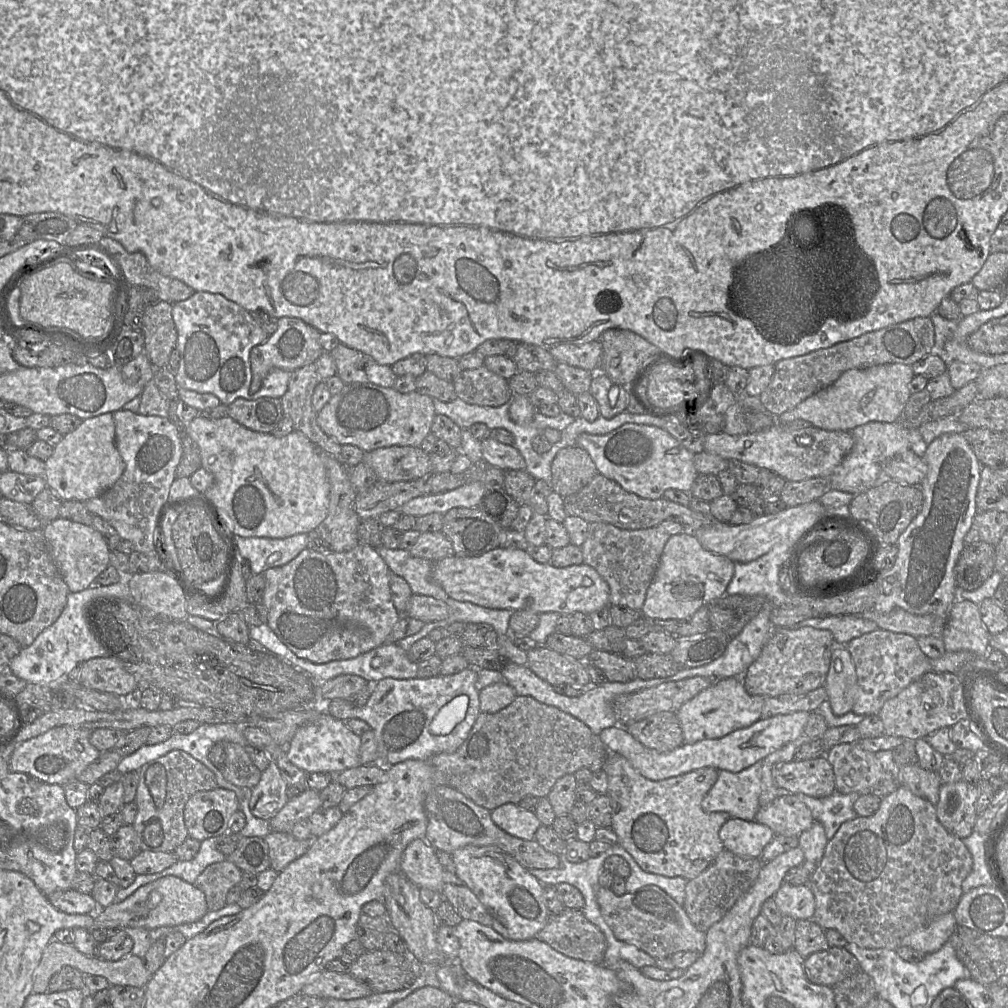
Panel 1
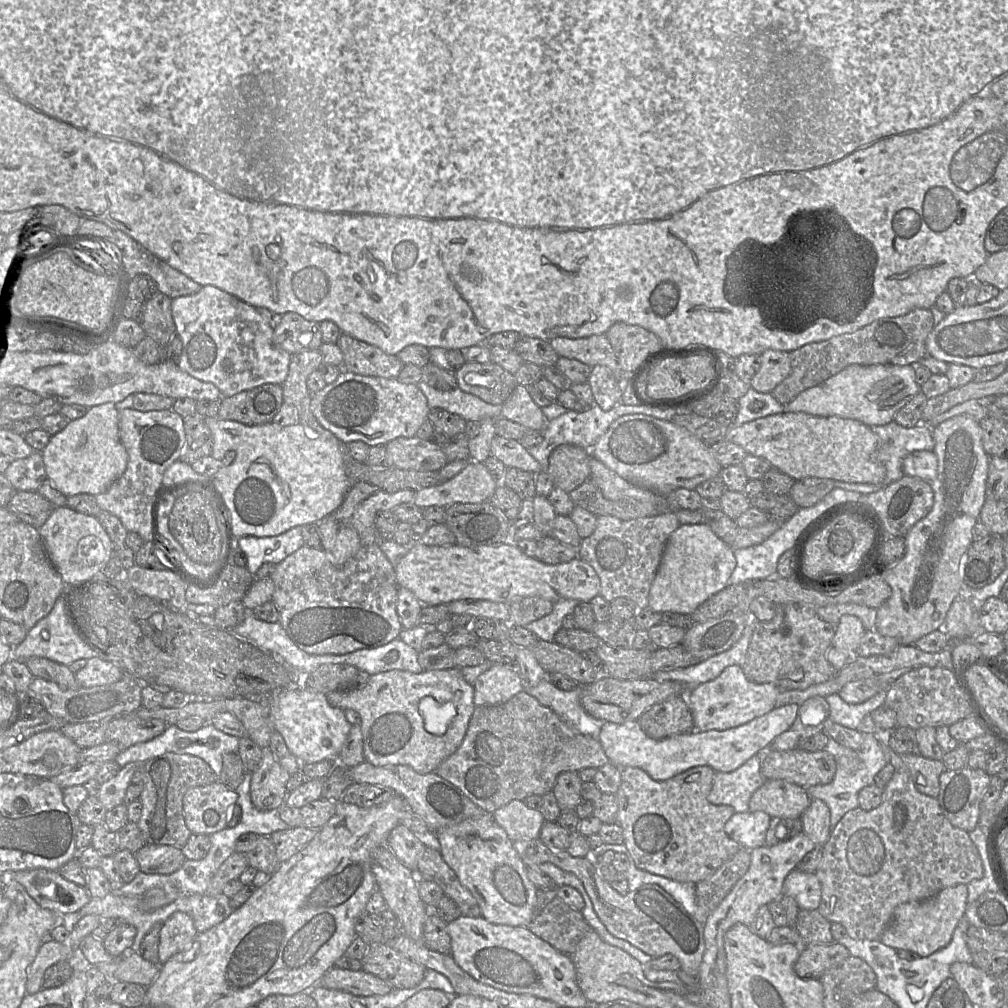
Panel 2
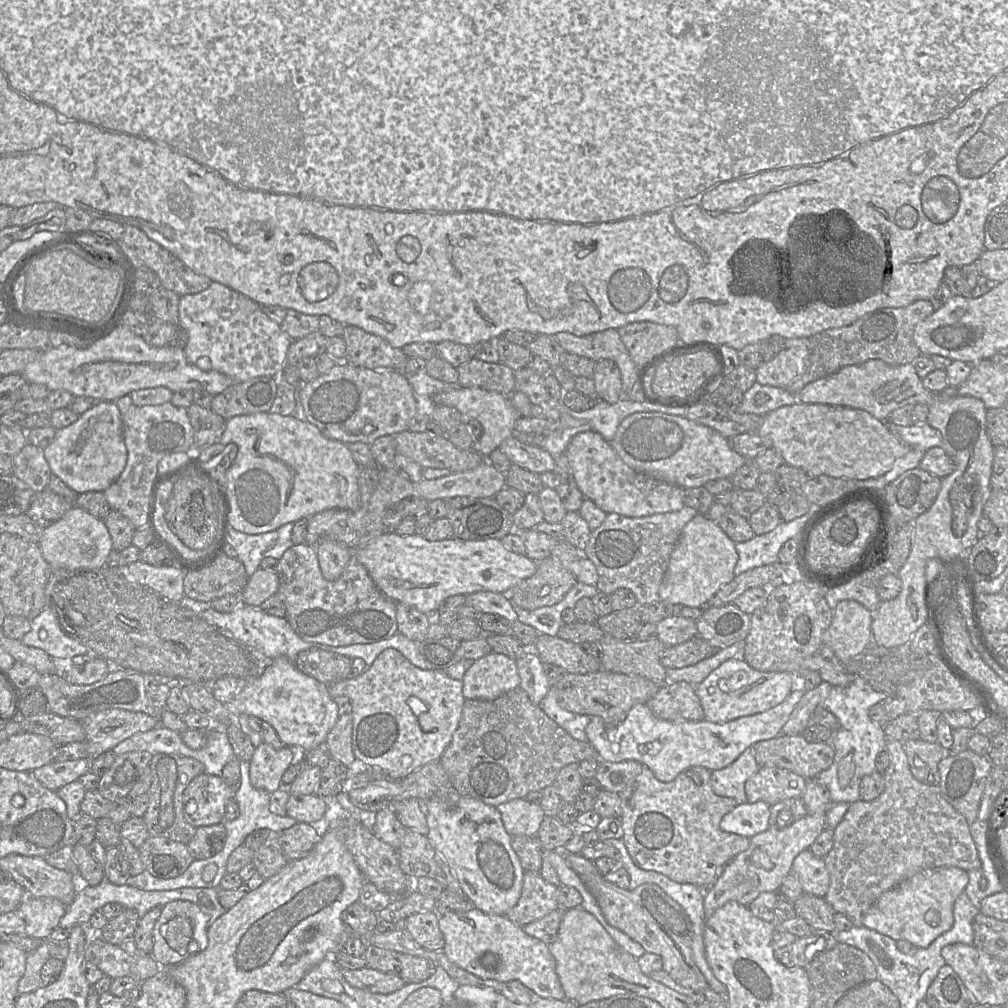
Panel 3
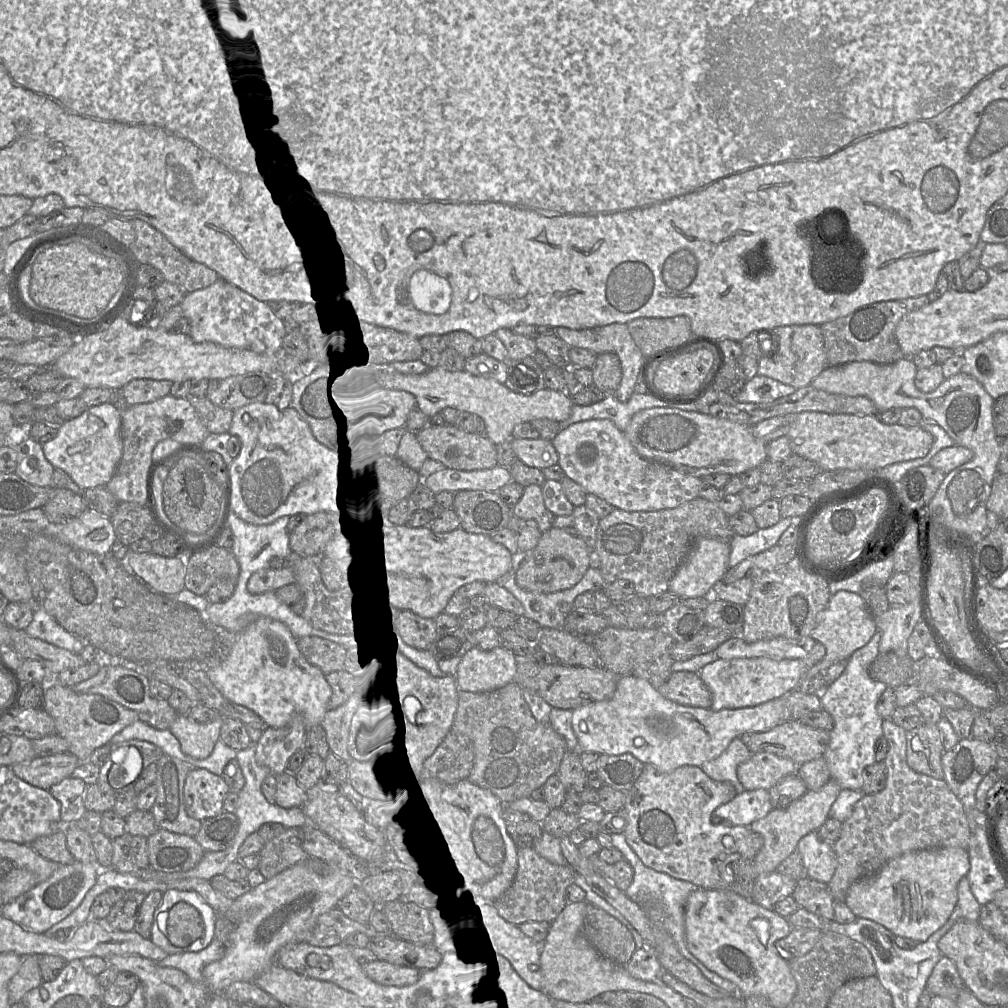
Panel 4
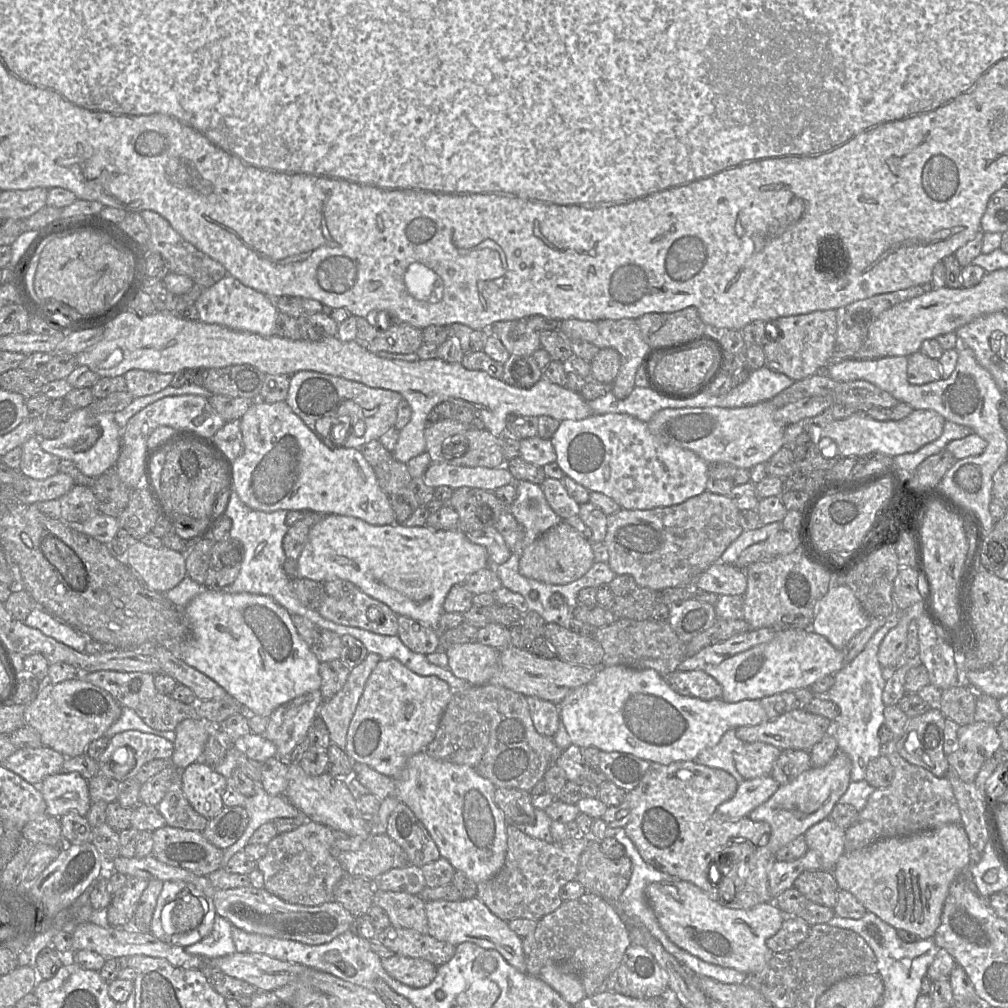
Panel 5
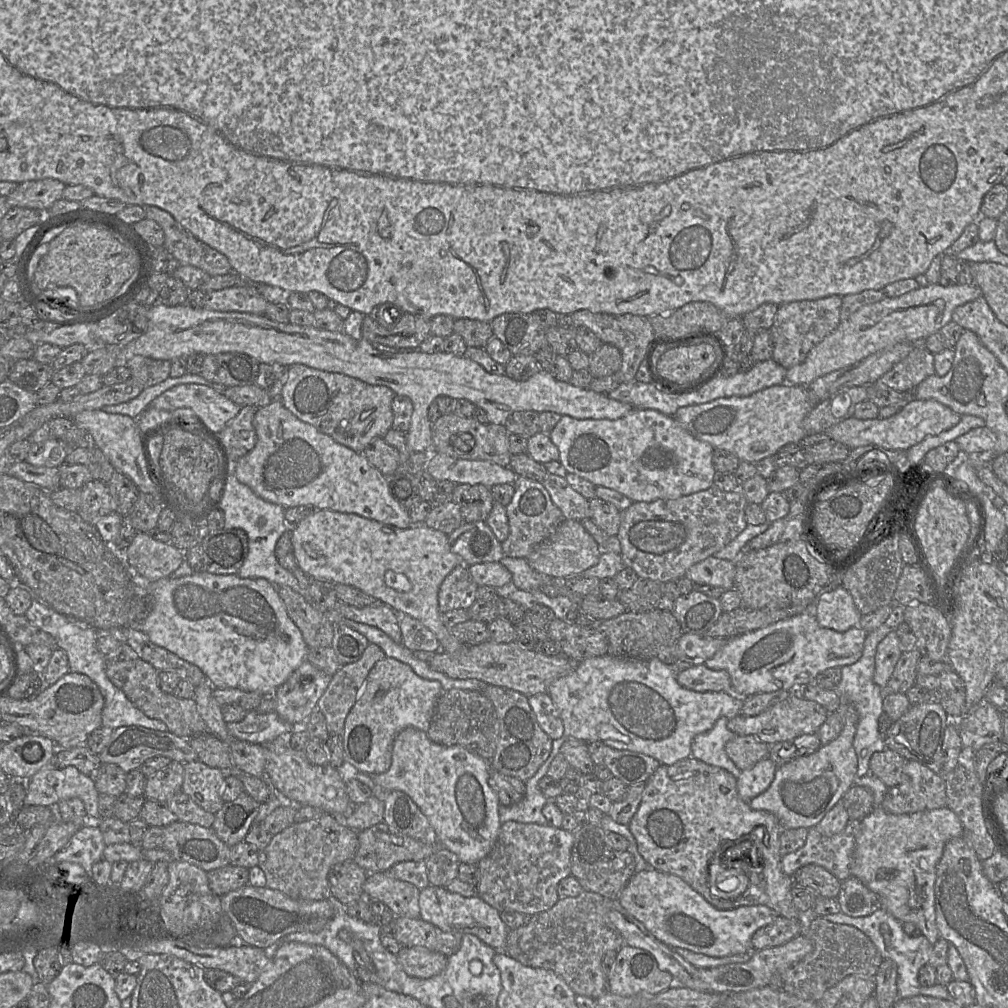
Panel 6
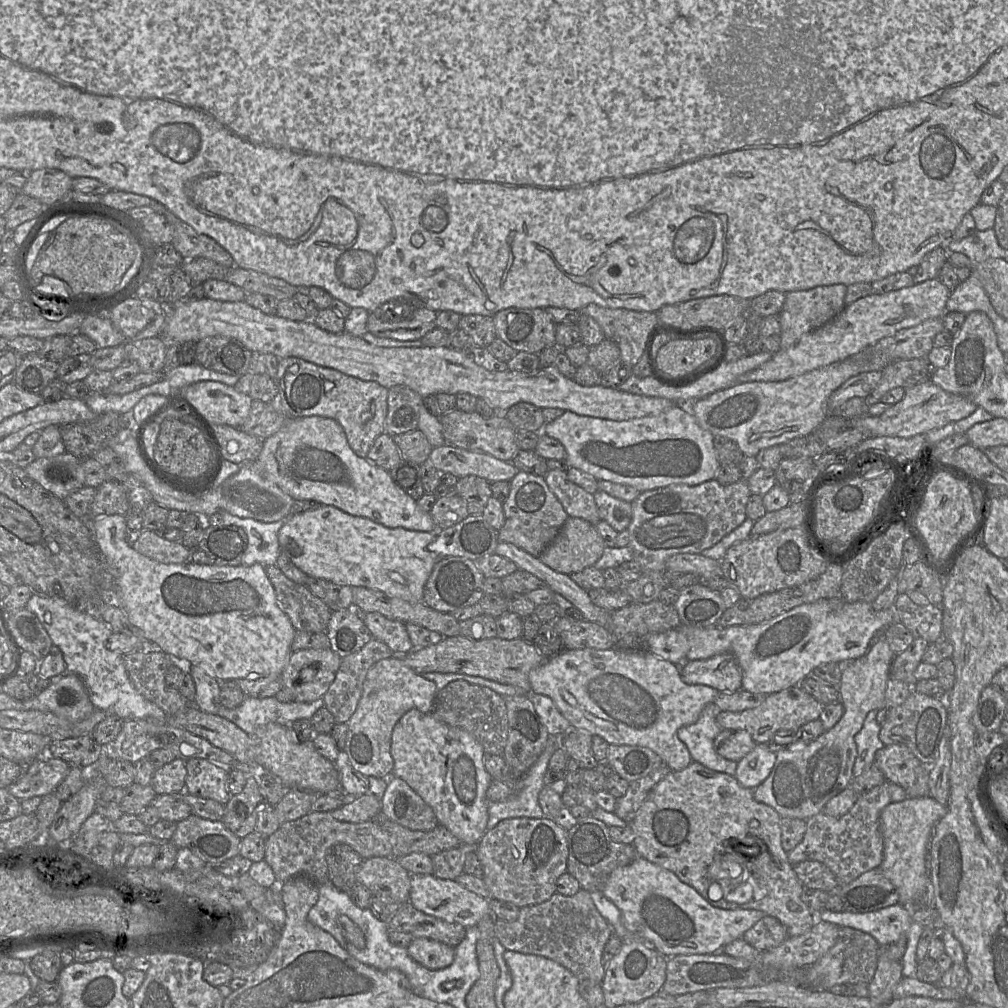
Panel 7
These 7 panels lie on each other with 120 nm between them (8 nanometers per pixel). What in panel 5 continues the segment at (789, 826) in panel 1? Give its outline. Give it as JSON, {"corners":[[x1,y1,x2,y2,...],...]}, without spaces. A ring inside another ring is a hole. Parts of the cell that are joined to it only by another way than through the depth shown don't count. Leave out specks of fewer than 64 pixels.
{"corners":[[764,742,743,743,733,753,734,765,743,779,771,775,781,750]]}

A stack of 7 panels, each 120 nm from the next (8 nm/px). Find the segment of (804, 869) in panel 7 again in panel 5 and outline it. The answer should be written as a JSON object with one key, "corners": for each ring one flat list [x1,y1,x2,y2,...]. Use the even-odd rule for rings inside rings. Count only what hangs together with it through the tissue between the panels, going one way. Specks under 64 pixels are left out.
{"corners":[[808,870,802,872,794,882,794,887,809,902,834,909,837,902,838,884,830,870]]}

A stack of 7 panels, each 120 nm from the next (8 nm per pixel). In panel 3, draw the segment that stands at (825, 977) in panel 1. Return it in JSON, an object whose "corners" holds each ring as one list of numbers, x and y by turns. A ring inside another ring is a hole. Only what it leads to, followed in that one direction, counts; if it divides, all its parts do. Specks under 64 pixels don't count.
{"corners":[[813,931,808,936,797,938,793,943,777,949,775,958,787,967,804,968,814,957,831,949,838,941,831,933]]}

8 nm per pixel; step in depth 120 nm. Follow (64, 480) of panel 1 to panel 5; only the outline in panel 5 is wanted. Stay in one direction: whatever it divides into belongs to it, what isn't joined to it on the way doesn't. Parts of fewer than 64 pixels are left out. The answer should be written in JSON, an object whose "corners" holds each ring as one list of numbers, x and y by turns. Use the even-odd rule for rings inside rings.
{"corners":[[85,407,75,409,65,420,64,429,59,437,39,440,45,452,61,460,70,460,84,475,98,478,116,464,122,449,122,432,114,420,114,413,97,413]]}

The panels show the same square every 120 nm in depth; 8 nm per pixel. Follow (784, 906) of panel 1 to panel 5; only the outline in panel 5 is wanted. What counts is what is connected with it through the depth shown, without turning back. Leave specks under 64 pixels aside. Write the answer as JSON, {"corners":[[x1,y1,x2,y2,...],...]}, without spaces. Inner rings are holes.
{"corners":[[829,818,810,827,804,838,808,849,816,851,820,856,824,870,832,871,845,852,845,830,835,825]]}

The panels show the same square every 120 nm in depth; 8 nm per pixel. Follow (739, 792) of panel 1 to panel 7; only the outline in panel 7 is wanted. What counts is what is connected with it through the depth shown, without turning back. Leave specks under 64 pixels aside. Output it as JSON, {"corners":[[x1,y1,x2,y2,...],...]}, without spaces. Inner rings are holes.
{"corners":[[713,702,707,704,699,719,691,725,678,729,678,738,687,746,693,761,717,772,736,775,737,762,726,759,714,749,714,740,722,731,716,721,721,712]]}

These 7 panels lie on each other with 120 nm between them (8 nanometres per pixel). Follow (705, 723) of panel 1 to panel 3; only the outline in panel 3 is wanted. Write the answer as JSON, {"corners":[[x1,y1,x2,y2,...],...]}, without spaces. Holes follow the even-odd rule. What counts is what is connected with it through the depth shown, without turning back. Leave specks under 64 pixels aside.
{"corners":[[733,658,722,663,695,686,695,692,702,706,704,719,713,723,726,723,740,717,765,712,779,705,790,694,794,675,787,671,757,671,743,658]]}

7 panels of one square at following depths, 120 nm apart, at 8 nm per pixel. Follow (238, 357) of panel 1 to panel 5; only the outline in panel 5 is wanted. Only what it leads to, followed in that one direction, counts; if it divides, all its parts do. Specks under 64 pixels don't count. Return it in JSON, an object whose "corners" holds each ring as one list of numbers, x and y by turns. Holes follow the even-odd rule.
{"corners":[[227,274,214,285,205,288,195,302,199,321,207,324,218,324,226,328,258,334,264,337,276,335,278,309,275,299,250,288]]}

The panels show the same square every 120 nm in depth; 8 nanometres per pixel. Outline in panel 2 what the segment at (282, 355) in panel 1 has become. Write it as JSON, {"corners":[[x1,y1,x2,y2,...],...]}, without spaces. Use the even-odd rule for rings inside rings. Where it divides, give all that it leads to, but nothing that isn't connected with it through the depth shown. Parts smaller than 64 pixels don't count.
{"corners":[[295,312,282,314,281,322,274,329,273,333,273,344,277,348,285,350,290,355,303,351,317,350,322,343,322,333,319,322,307,320]]}

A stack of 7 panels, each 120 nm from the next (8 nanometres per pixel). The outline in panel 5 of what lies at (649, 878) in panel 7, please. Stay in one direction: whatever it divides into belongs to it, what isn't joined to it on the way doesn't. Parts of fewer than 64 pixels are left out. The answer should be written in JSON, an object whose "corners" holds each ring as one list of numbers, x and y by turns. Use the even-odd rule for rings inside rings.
{"corners":[[680,879,650,883,645,889,645,896,660,927,675,945,705,962,732,968,745,975,758,973,767,966,774,953,767,947,766,941,780,930,786,917,774,901,748,909,726,908,696,885]]}

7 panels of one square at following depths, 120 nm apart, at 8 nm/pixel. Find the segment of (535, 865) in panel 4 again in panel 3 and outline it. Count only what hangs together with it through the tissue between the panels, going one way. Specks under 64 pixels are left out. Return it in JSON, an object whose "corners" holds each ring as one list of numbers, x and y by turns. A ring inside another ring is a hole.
{"corners":[[524,871,521,895,507,918,520,927,541,919,559,907,558,890,559,886,546,882,540,872]]}

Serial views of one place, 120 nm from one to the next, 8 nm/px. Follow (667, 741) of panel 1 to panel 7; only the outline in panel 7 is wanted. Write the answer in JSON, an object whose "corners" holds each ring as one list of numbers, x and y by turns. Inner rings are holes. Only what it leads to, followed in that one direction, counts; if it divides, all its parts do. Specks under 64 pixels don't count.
{"corners":[[731,653,685,661,680,667,680,676,686,684,706,685,719,692,742,689,742,671]]}

